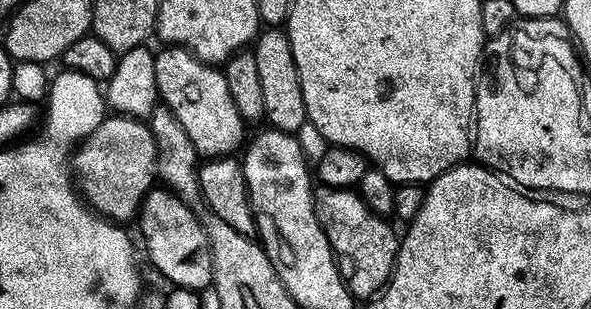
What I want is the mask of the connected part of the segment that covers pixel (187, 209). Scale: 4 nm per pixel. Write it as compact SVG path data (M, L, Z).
M169 196L166 202L161 202L153 210L153 223L149 226L149 258L153 266L166 278L173 282L174 287L185 286L188 290L204 291L204 286L212 287L213 281L213 248L209 243L209 232L204 221L197 219L192 205L176 196Z

